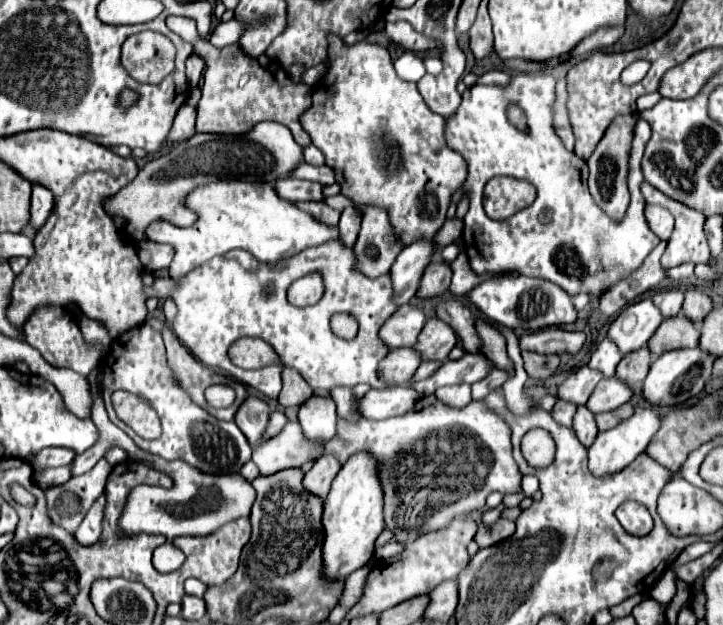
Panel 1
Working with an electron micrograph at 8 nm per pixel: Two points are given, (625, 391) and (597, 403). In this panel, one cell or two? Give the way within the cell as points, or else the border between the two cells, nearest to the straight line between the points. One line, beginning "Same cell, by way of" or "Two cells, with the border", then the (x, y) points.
Same cell, by way of (606, 405)

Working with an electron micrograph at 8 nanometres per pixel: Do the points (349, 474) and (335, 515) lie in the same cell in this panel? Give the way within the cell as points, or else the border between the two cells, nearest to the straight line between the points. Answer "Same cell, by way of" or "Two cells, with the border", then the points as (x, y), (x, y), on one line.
Same cell, by way of (335, 511)

